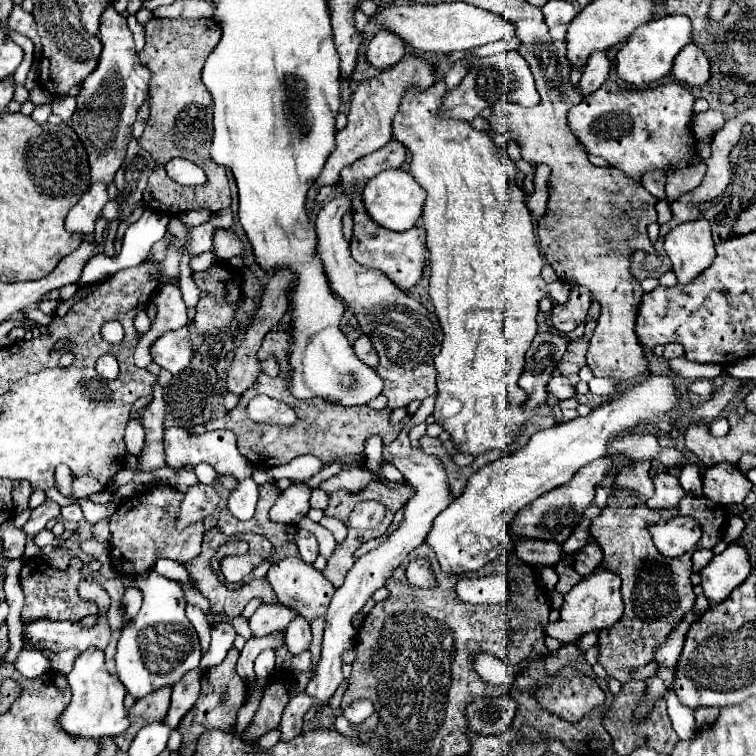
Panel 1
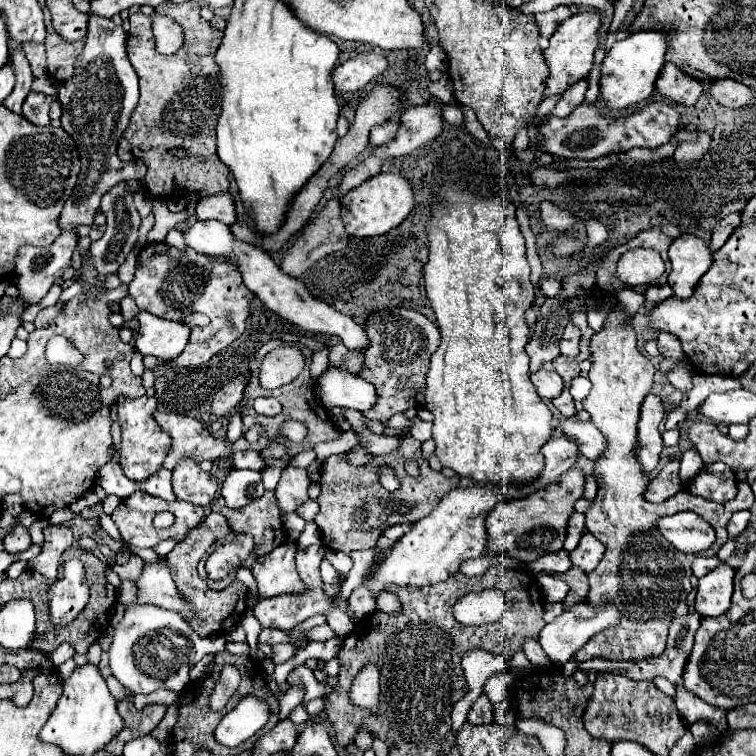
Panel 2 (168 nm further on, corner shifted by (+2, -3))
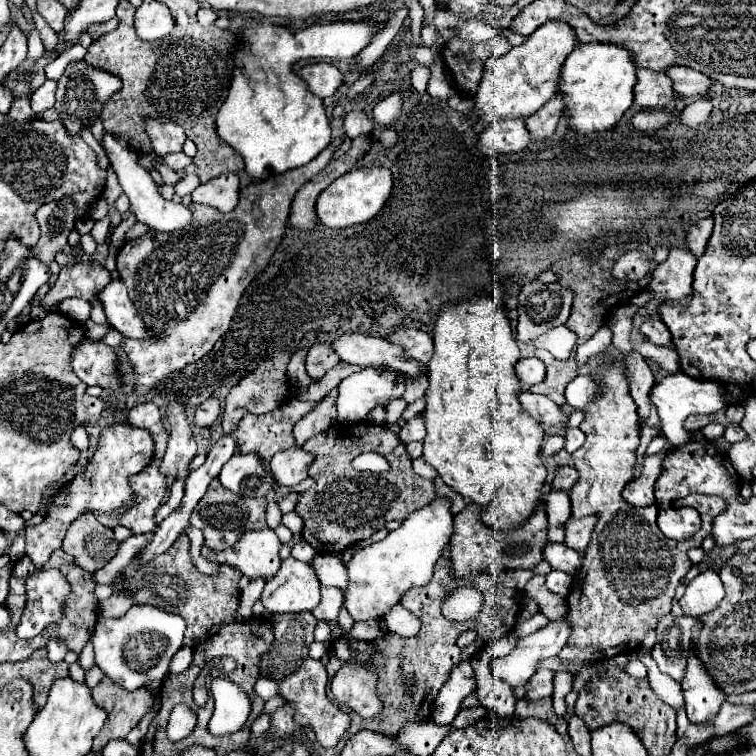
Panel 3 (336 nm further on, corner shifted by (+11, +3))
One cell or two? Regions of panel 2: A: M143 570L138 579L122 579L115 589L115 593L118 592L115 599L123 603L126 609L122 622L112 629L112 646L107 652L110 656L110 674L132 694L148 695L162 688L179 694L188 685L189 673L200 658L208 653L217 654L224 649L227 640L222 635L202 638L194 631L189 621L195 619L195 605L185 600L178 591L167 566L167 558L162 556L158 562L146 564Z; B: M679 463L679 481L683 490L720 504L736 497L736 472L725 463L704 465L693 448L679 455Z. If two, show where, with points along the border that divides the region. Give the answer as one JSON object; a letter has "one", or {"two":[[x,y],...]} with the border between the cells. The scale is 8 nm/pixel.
{"A":{"two":[[135,580],[138,599],[142,603],[156,604],[159,607],[171,609],[188,622]]},"B":{"two":[[705,465],[688,483],[687,489]]}}

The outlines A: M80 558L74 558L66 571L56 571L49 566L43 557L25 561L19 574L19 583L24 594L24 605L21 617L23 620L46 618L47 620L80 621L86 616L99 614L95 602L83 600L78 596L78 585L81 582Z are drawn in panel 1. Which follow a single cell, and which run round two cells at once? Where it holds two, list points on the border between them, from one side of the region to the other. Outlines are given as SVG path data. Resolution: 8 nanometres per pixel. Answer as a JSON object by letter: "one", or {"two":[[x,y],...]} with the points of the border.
{"A":"one"}

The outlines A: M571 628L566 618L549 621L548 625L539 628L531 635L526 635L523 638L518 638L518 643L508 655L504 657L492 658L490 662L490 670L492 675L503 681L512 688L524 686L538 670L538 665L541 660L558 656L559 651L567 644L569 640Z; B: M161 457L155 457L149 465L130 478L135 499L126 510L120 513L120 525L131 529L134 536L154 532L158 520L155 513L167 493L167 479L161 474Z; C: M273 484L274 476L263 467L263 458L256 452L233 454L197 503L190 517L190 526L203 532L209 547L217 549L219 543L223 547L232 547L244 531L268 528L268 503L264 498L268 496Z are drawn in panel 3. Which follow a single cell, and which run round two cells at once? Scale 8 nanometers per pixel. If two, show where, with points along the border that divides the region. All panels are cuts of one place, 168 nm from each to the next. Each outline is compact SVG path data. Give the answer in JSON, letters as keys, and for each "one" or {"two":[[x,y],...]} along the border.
{"A":"one","B":"one","C":{"two":[[218,477],[218,481],[223,486],[236,494],[246,497],[263,498]]}}

